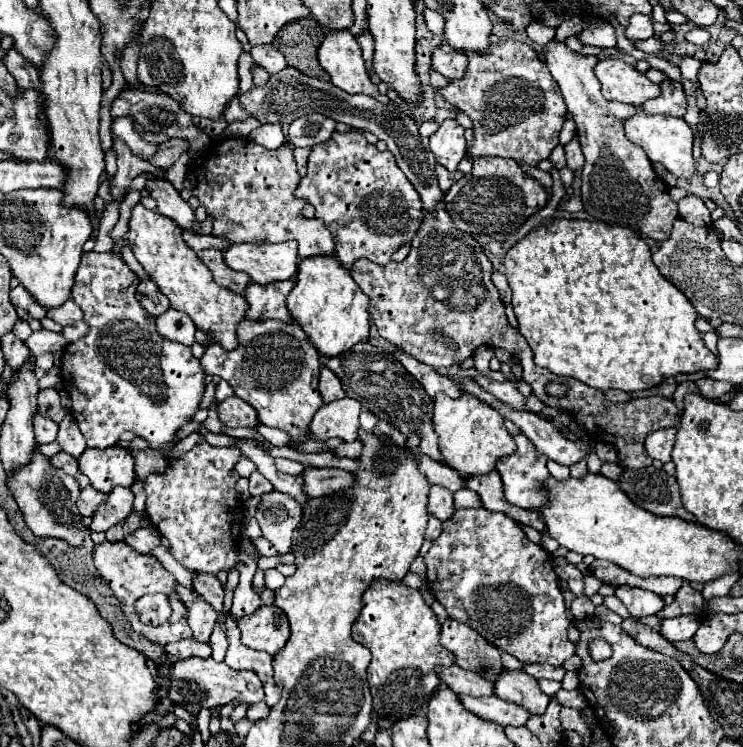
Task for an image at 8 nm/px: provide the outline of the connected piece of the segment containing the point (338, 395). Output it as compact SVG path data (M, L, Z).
M322 367L320 371L320 383L318 383L318 391L322 395L322 401L324 403L332 403L336 399L342 399L346 397L342 385L340 385L340 379L326 367Z

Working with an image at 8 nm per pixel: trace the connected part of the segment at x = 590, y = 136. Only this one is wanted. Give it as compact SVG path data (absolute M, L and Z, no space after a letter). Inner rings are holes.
M550 41L544 59L552 77L560 85L568 111L578 127L578 137L586 157L580 173L584 211L602 223L632 227L654 241L666 241L672 223L678 217L678 207L670 199L666 183L652 169L650 159L646 161L642 147L630 143L622 131L622 119L634 115L638 109L626 107L624 103L604 101L600 83L594 75L594 65L598 63L596 57L582 57L570 51L564 43Z

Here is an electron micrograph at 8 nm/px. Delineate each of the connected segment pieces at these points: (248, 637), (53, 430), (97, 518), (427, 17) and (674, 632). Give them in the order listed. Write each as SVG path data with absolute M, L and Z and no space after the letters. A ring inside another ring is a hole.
M262 605L254 613L244 615L238 621L240 641L258 651L276 655L290 637L290 627L286 613L276 605Z
M36 415L34 421L34 431L36 431L36 443L44 445L44 443L52 443L56 441L58 435L58 425L52 419L42 419L42 415Z
M114 487L108 499L92 513L90 531L108 531L112 525L124 521L132 513L134 495L126 487Z
M426 8L423 11L423 16L428 29L432 33L436 35L443 35L445 21L440 13Z
M680 615L674 619L662 619L662 635L668 641L686 641L692 639L700 627L698 615Z

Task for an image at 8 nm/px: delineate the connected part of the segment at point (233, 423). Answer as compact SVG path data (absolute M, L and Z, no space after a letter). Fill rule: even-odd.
M226 397L218 403L218 419L226 427L256 427L258 417L256 411L238 397Z

